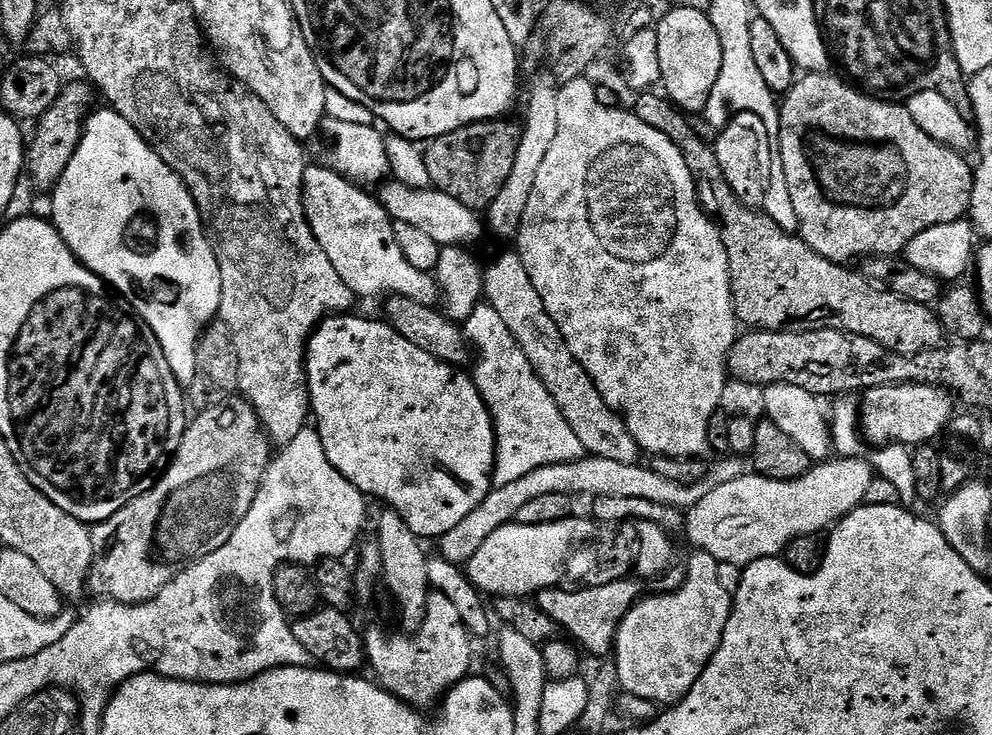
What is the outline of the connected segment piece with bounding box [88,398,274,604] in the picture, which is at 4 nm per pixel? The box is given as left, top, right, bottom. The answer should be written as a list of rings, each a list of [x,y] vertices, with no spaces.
[[[233,398],[205,412],[196,412],[160,481],[146,490],[146,494],[134,498],[134,502],[122,506],[118,514],[91,529],[94,546],[92,571],[88,574],[91,591],[117,604],[145,604],[152,600],[189,564],[198,563],[230,541],[230,534],[234,534],[242,518],[250,514],[250,506],[254,506],[254,498],[258,498],[258,490],[273,459],[274,445],[247,399]]]

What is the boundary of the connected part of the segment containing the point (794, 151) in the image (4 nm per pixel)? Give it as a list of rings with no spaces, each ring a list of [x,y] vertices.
[[[809,72],[801,75],[793,84],[791,90],[783,93],[780,104],[780,135],[778,137],[778,158],[790,190],[790,198],[794,201],[794,211],[798,214],[801,240],[807,242],[810,250],[822,254],[822,258],[832,260],[835,264],[847,265],[848,260],[859,261],[869,256],[896,256],[903,253],[904,247],[914,239],[922,230],[930,226],[938,226],[946,222],[963,220],[968,216],[970,198],[974,190],[974,168],[963,160],[961,153],[955,148],[948,148],[939,144],[914,118],[910,118],[907,107],[903,103],[890,100],[877,100],[875,96],[853,86],[847,79],[839,80],[828,72]]]

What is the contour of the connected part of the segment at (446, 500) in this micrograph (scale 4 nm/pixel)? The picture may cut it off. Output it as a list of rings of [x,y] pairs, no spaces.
[[[337,314],[329,316],[317,326],[316,331],[308,340],[308,355],[306,357],[306,367],[308,369],[308,398],[310,401],[310,412],[314,417],[314,427],[322,438],[322,450],[326,450],[326,458],[330,458],[330,466],[342,474],[359,492],[365,497],[377,496],[380,500],[385,500],[387,507],[393,512],[397,512],[414,530],[414,534],[421,538],[433,536],[439,538],[445,536],[474,506],[478,506],[488,497],[492,491],[492,471],[496,465],[496,428],[492,424],[492,415],[482,398],[482,394],[476,389],[476,383],[472,380],[467,371],[459,367],[442,362],[434,358],[434,354],[426,354],[426,350],[418,350],[414,342],[402,338],[392,328],[391,324],[380,320],[367,320],[364,316],[357,314]]]

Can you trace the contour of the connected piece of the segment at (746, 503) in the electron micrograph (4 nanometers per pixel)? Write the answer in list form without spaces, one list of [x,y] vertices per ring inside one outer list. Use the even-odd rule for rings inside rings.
[[[832,458],[827,462],[817,463],[797,480],[775,480],[745,474],[742,478],[734,478],[734,482],[726,482],[710,490],[710,494],[706,494],[702,502],[687,509],[688,540],[693,544],[693,549],[710,554],[721,564],[747,566],[759,560],[771,560],[779,557],[792,540],[797,540],[800,536],[814,536],[831,529],[869,499],[868,491],[871,488],[872,468],[864,458]]]

